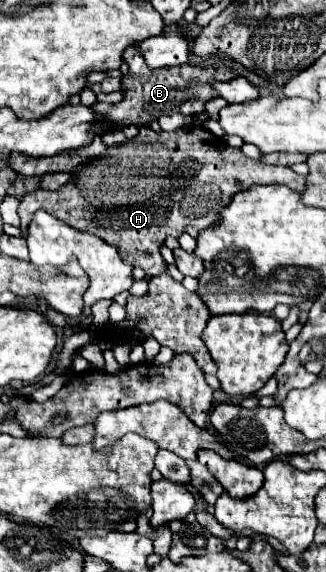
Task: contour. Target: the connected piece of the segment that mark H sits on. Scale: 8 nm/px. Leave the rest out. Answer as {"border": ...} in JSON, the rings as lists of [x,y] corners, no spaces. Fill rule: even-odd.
{"border":[[[189,124],[175,132],[153,132],[149,126],[143,126],[133,140],[107,148],[103,156],[85,162],[79,172],[71,174],[71,180],[61,190],[35,190],[25,194],[19,204],[23,236],[27,234],[33,214],[47,210],[67,226],[81,232],[85,230],[109,244],[125,242],[125,248],[119,250],[123,262],[143,268],[147,276],[155,276],[165,272],[159,254],[165,236],[181,236],[183,232],[197,236],[217,222],[221,208],[225,208],[239,190],[253,184],[285,184],[297,192],[305,188],[305,176],[295,174],[287,166],[267,166],[261,160],[245,158],[239,148],[227,146],[225,140],[197,126],[199,124]],[[151,150],[159,160],[151,160]],[[175,204],[177,210],[187,210],[189,220],[181,220],[181,216],[175,218]],[[181,222],[191,222],[191,226],[177,226]]]}

